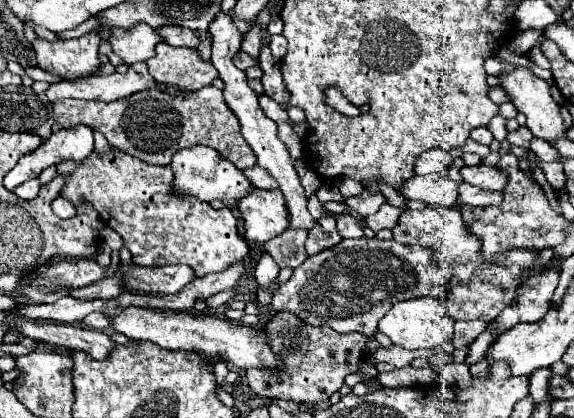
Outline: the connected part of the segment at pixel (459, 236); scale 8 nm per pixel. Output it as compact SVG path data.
M427 205L421 211L407 209L393 227L393 239L407 245L429 247L435 251L435 263L451 267L453 277L443 295L443 301L449 303L447 311L455 321L481 319L491 323L515 299L515 291L523 283L523 273L529 273L531 277L547 269L545 265L537 265L535 249L507 251L507 255L497 255L497 259L481 257L481 241L467 229L457 207Z

